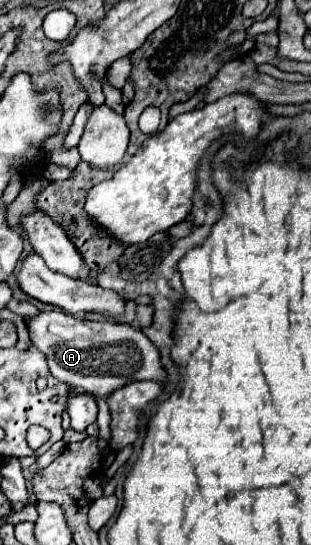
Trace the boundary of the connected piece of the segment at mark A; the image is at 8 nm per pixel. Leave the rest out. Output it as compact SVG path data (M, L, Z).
M65 311L39 313L27 321L33 345L47 355L49 371L63 383L89 391L101 399L131 381L161 381L165 371L157 347L135 327L115 321L75 319Z

